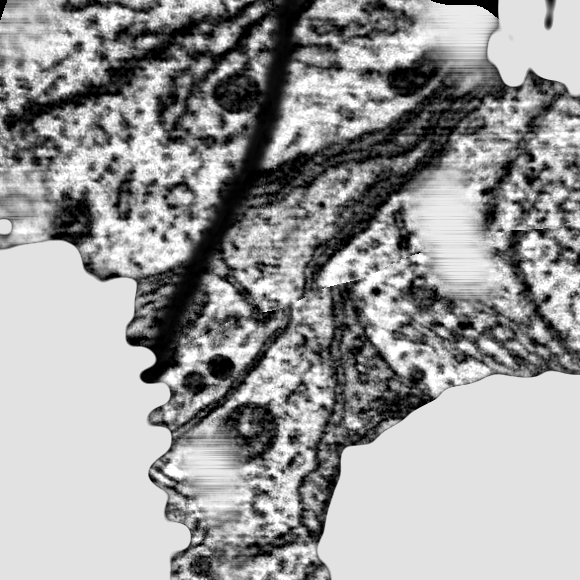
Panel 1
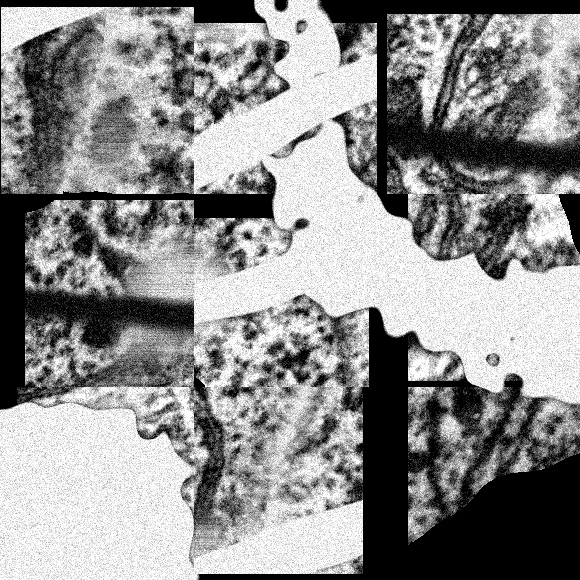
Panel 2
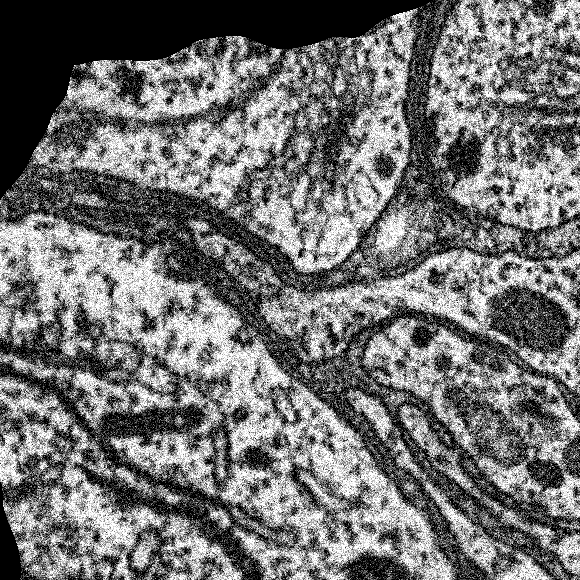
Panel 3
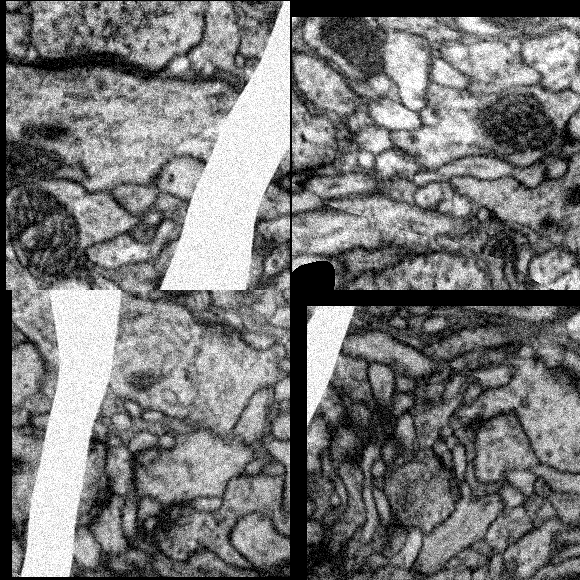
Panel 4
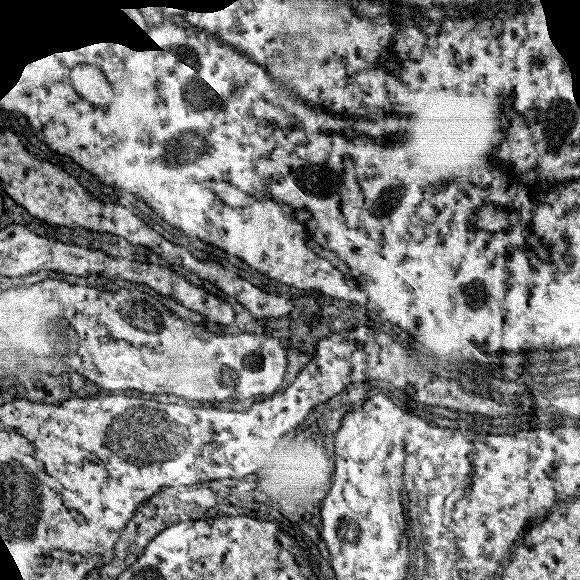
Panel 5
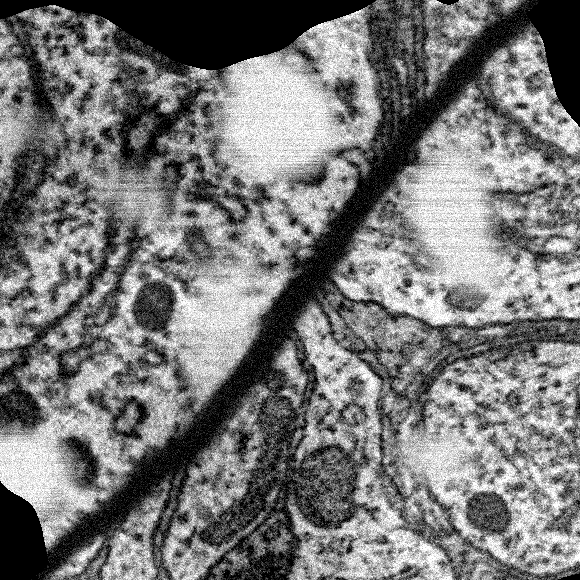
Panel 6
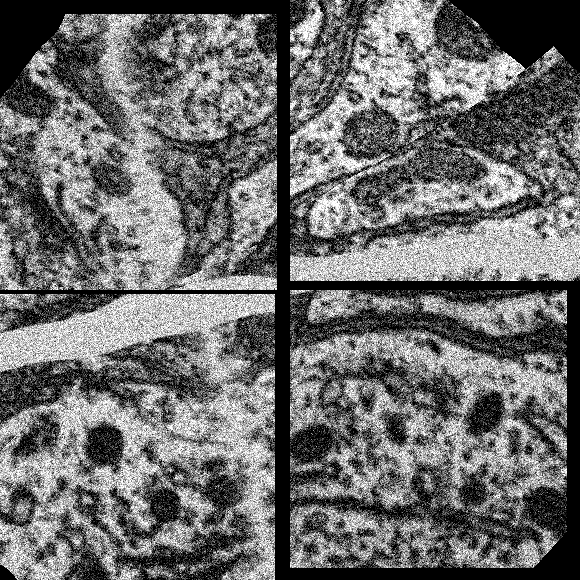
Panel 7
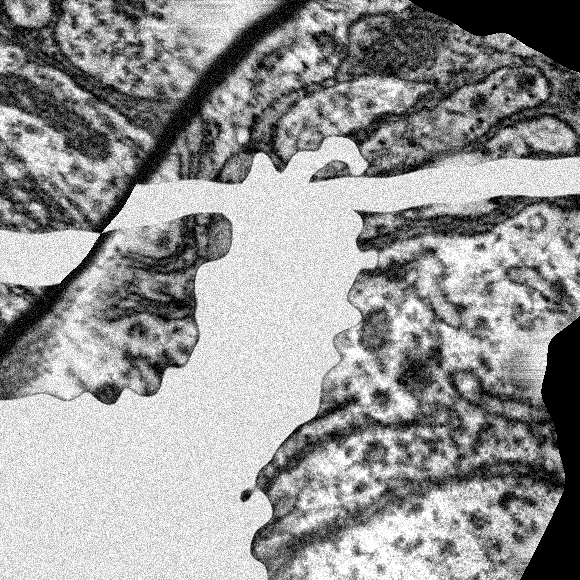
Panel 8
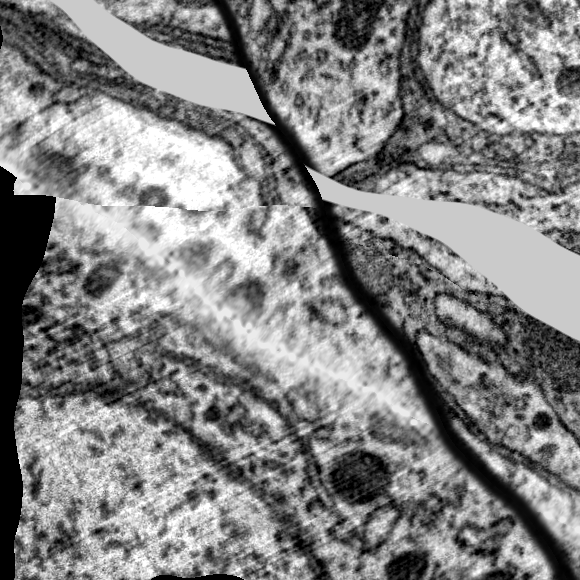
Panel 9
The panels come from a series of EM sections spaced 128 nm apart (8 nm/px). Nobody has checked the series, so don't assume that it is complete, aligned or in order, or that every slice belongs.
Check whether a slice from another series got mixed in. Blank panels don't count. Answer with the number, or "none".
4

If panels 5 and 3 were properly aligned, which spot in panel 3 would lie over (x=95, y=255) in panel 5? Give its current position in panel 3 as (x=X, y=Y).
(x=516, y=510)

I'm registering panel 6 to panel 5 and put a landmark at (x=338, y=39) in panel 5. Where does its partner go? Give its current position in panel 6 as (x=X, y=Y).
(x=15, y=246)

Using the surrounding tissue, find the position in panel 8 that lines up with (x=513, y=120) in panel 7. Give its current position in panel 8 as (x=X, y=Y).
(x=434, y=26)

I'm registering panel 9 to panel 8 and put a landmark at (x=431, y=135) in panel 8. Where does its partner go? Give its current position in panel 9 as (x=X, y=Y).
(x=497, y=423)

